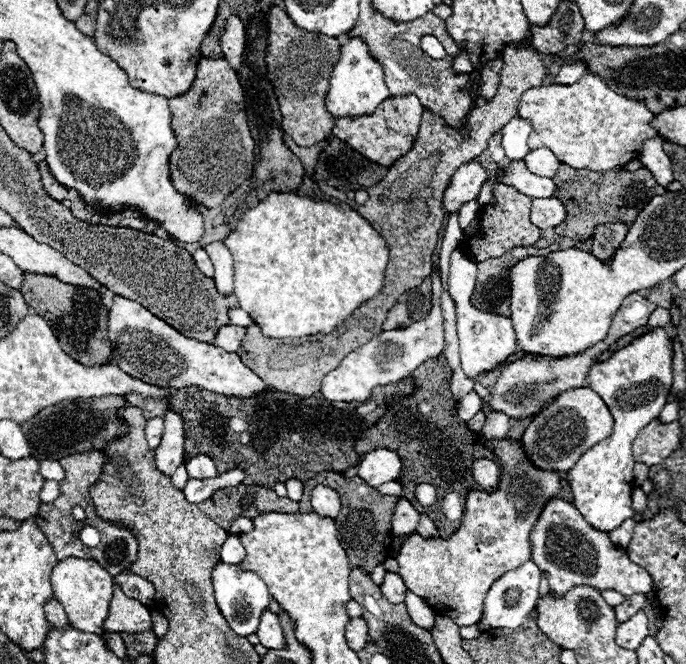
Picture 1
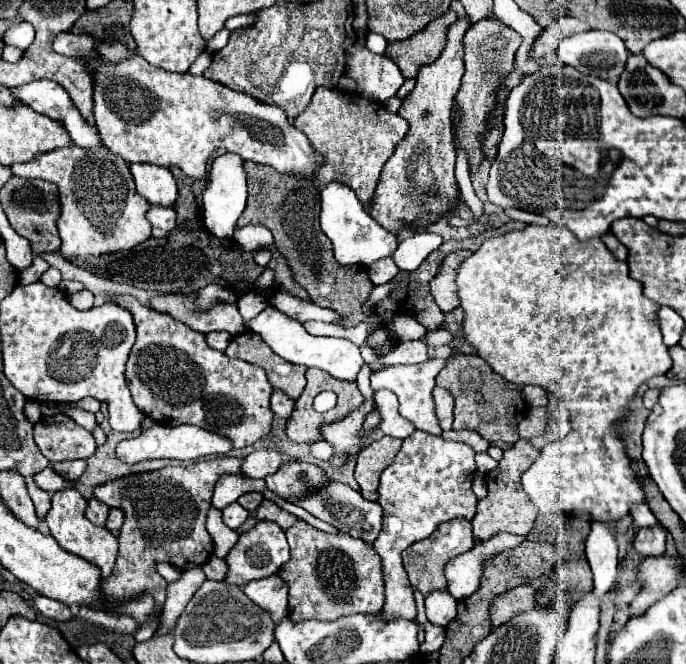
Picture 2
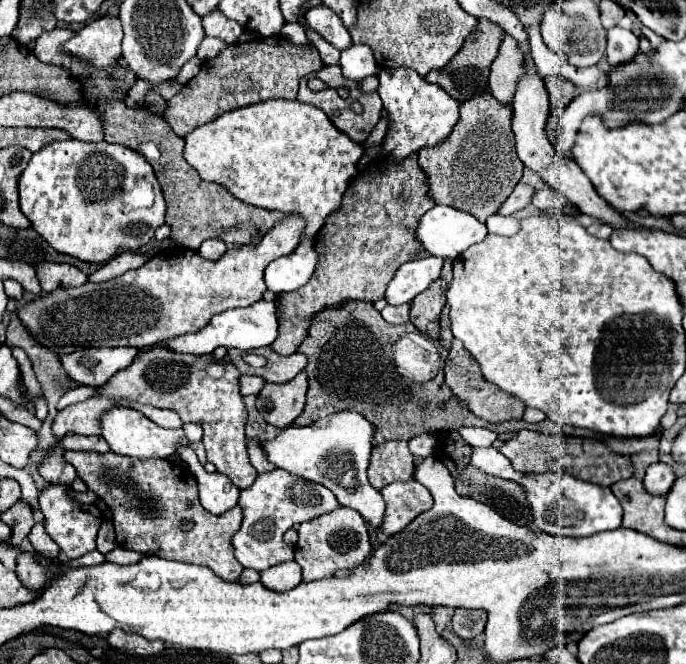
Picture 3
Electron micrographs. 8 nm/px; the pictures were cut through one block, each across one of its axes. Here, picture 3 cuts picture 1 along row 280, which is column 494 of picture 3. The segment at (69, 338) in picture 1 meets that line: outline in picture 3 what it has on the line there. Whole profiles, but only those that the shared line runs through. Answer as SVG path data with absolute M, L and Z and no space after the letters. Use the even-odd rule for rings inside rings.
M480 18L476 30L468 36L464 48L450 60L448 66L444 66L444 70L434 70L426 76L428 82L442 86L452 98L456 98L458 102L466 102L472 100L478 94L488 92L488 74L490 74L490 66L498 56L498 48L500 42L504 38L504 30L500 26L496 26L494 22L488 22L484 18Z

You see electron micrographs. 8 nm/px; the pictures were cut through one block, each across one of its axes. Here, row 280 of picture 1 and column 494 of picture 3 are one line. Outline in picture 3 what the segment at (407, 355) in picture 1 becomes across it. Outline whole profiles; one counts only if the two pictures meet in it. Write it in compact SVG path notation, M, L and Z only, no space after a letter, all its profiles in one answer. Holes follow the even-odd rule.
M460 428L458 430L460 436L470 444L471 447L490 447L492 443L498 438L498 434L487 428Z

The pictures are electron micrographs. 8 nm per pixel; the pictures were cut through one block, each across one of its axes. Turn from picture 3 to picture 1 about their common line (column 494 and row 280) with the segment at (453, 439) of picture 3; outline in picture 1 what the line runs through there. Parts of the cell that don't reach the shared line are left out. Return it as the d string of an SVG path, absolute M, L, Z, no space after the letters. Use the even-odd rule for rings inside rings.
M514 248L500 258L488 258L478 262L478 276L476 276L476 290L472 296L474 306L486 312L496 312L502 316L510 314L510 270L516 262L526 256L542 254L536 248Z

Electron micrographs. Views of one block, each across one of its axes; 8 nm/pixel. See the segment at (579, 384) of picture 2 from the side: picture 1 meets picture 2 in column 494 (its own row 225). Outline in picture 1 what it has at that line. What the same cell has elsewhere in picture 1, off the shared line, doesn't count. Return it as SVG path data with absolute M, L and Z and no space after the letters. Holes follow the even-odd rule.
M272 190L262 202L242 214L238 226L224 238L224 244L234 258L234 296L268 338L346 332L346 318L382 290L390 260L386 240L348 202L332 204L298 196L296 192Z

